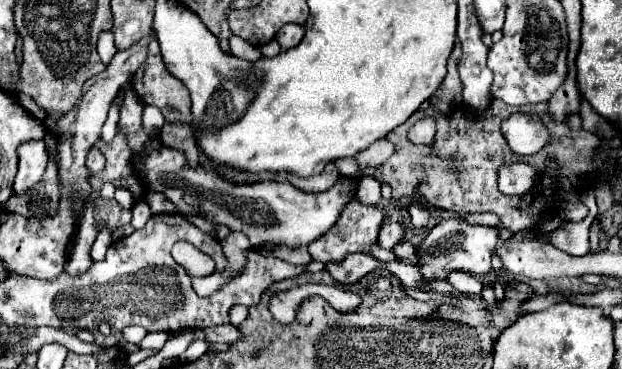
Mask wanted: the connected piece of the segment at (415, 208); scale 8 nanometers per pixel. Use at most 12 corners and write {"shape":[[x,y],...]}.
{"shape":[[419,201],[409,205],[411,223],[415,229],[423,229],[429,211]]}

